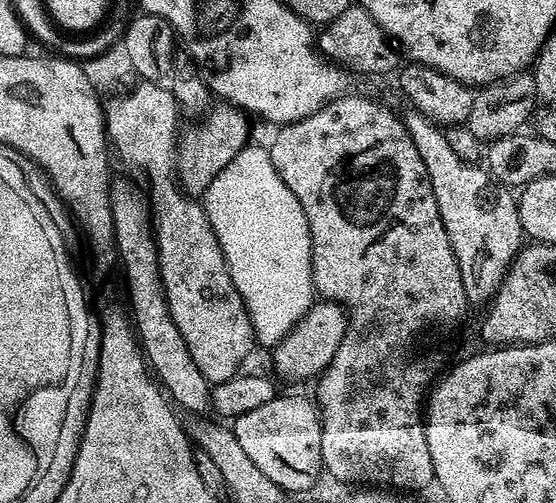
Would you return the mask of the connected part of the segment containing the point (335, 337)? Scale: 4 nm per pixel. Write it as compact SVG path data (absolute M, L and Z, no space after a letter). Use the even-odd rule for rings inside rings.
M325 299L313 303L308 313L275 345L272 364L277 374L284 380L311 381L327 368L334 354L338 354L338 346L342 346L342 338L347 332L348 314L344 305Z

